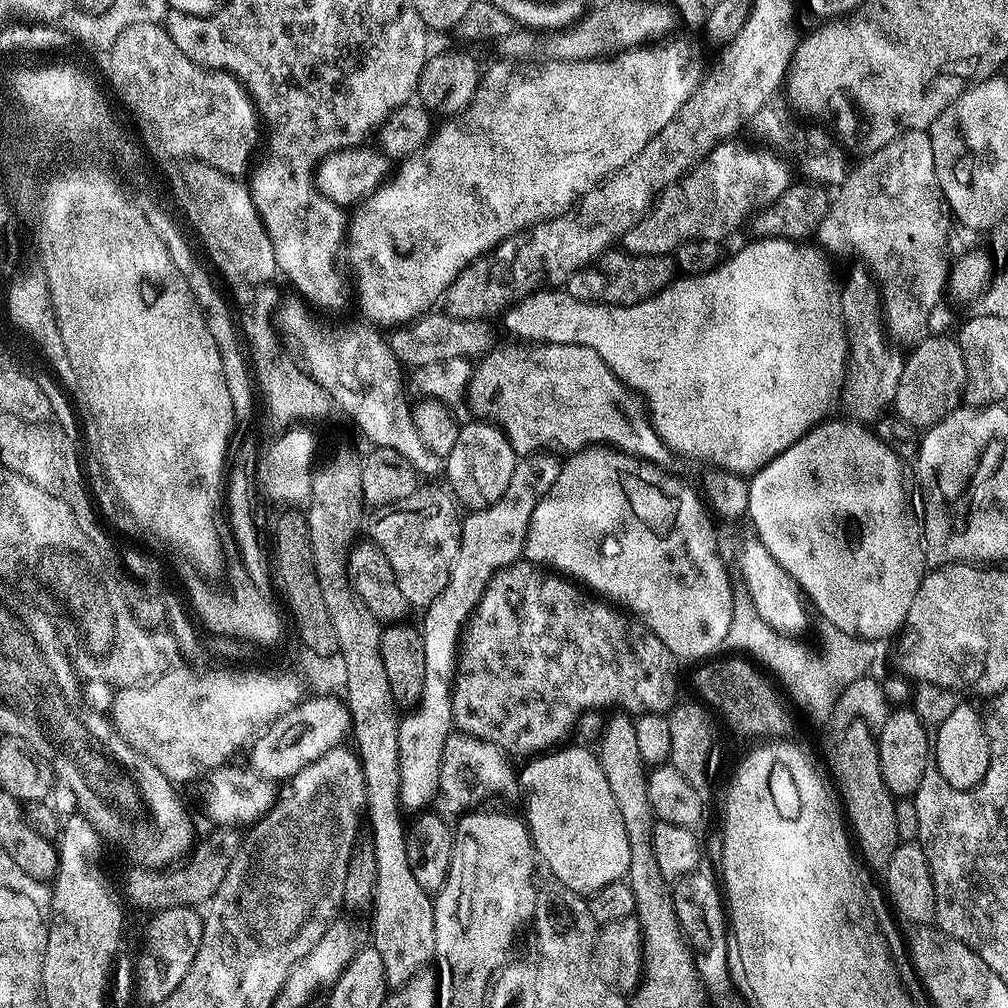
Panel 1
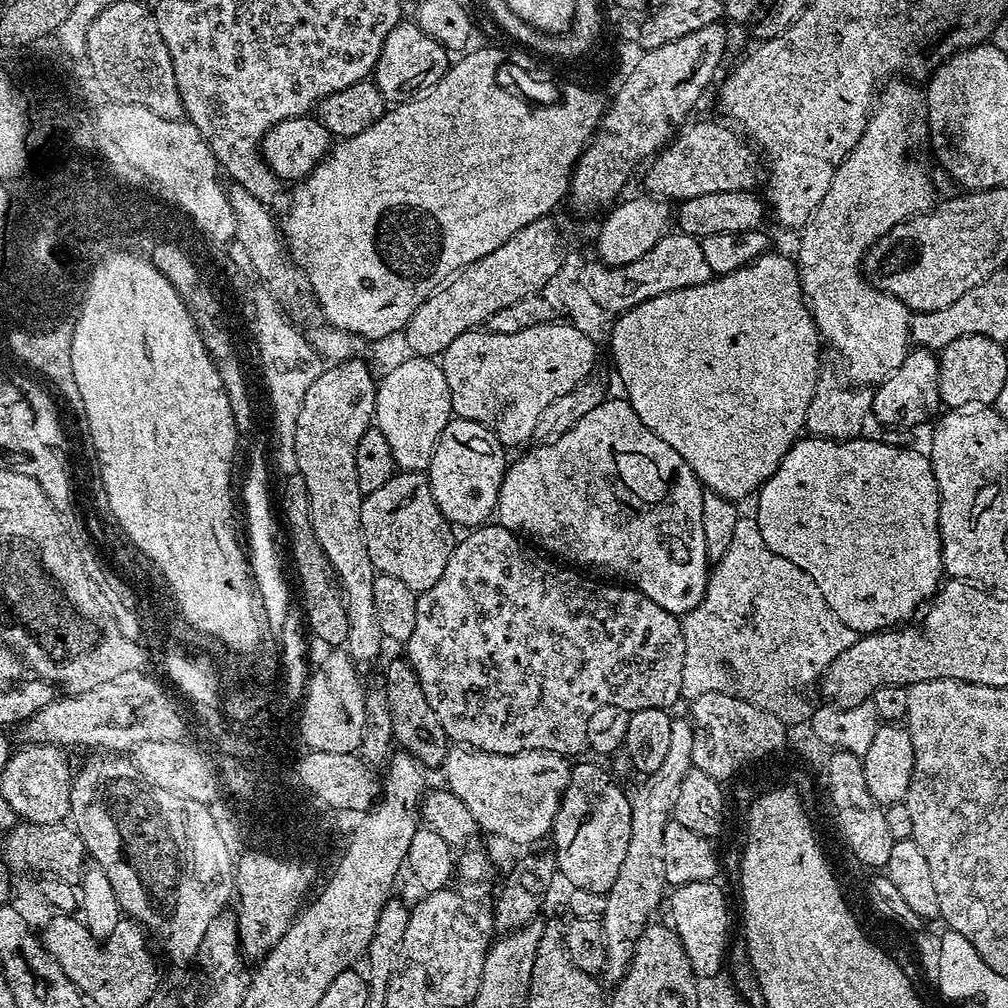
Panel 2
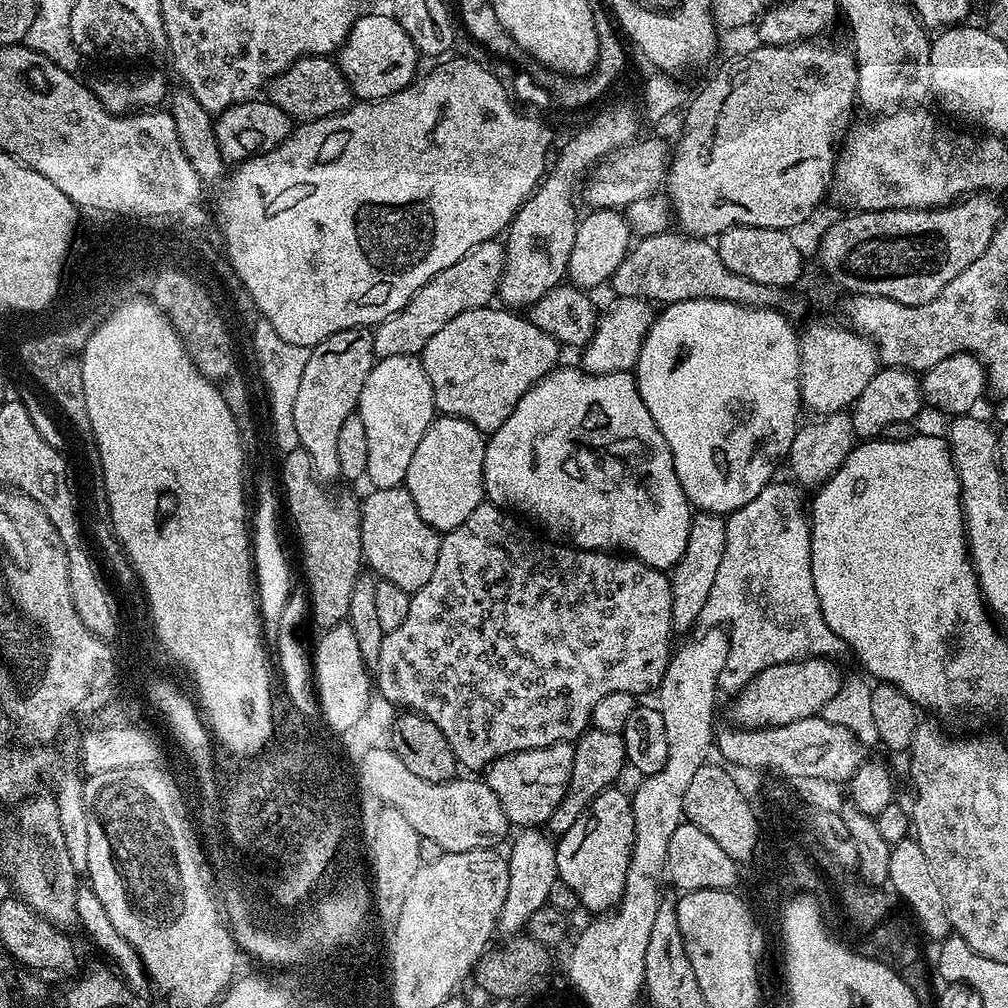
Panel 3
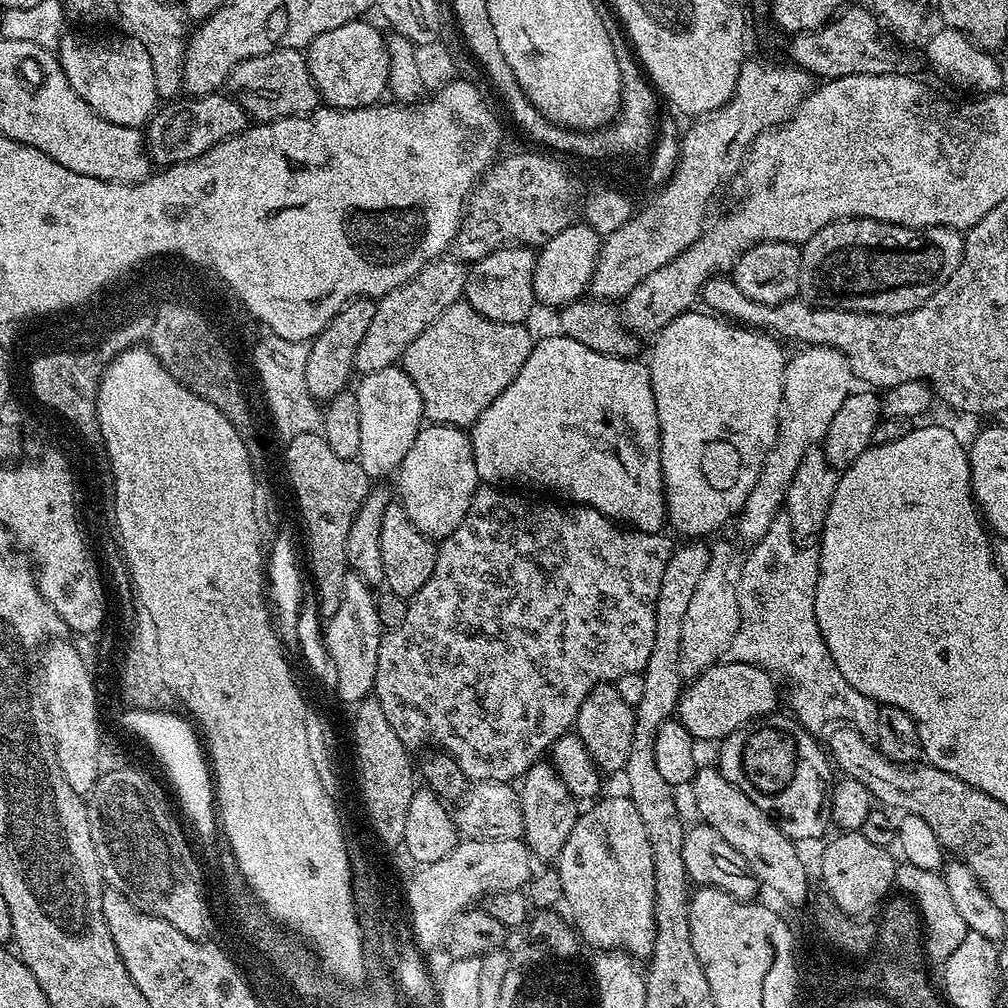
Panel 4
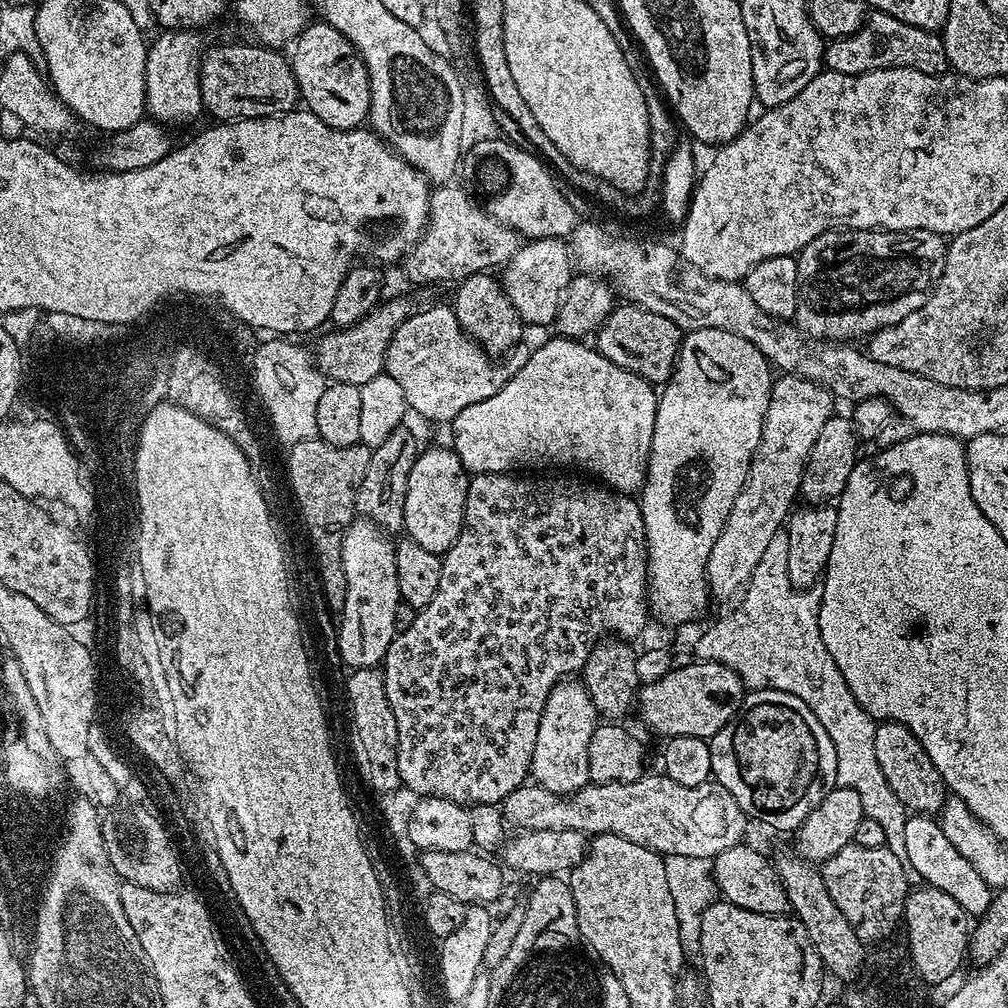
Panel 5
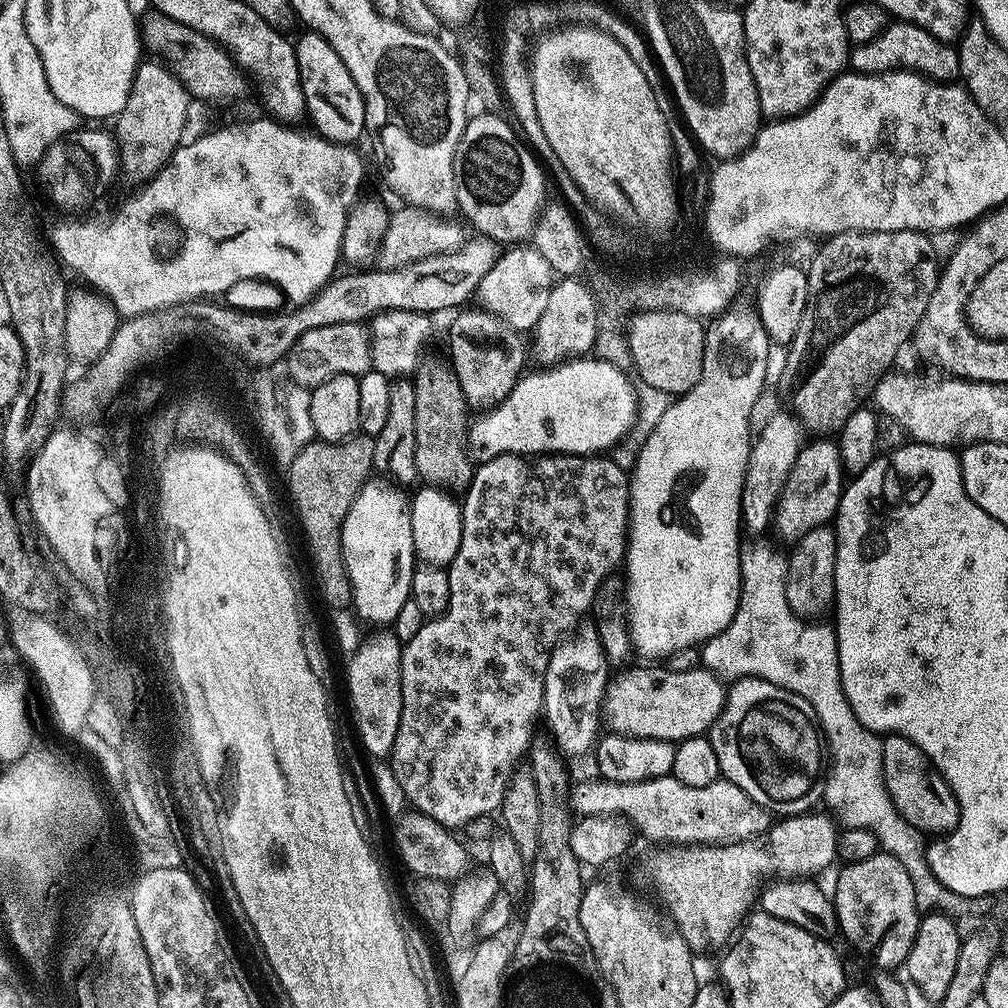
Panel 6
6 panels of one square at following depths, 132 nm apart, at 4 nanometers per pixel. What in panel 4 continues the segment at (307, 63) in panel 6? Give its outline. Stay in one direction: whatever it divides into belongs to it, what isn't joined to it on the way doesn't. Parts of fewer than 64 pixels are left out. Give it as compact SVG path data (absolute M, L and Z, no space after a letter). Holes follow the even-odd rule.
M359 18L352 21L346 22L342 26L337 26L332 30L328 30L324 34L319 34L314 38L312 44L308 45L306 48L306 55L308 58L308 69L310 74L314 78L316 83L316 88L320 92L320 99L329 108L371 108L379 103L381 103L382 97L380 95L385 95L388 92L388 75L390 74L390 64L391 57L388 56L388 42L385 33L380 33L378 29L372 24L367 24L367 19Z

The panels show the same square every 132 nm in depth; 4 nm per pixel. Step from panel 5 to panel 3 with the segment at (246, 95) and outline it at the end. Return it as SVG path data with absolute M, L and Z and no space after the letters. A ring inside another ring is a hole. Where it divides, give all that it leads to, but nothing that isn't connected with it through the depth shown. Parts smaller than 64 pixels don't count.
M307 56L303 60L296 60L281 76L271 81L267 92L267 99L296 122L338 116L349 111L354 104L352 87L340 73L339 67L331 59L322 56Z

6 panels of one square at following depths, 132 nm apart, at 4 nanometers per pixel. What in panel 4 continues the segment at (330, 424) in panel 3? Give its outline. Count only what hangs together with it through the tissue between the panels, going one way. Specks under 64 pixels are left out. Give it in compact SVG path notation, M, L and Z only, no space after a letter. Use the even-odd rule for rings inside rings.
M372 298L351 300L311 341L306 364L306 386L318 402L327 402L349 387L348 379L354 376L356 351L358 346L362 346L362 338L366 338L366 330L370 330L370 322L374 322L376 305L377 301Z

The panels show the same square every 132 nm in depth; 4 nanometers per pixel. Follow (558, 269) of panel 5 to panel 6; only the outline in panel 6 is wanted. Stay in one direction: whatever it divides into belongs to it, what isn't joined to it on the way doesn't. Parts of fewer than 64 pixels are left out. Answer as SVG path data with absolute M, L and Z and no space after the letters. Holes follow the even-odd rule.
M512 246L499 253L492 269L476 287L474 296L480 299L478 304L483 311L494 314L517 332L528 334L535 329L546 310L553 283L554 273L550 262L546 262L538 250L529 246Z

